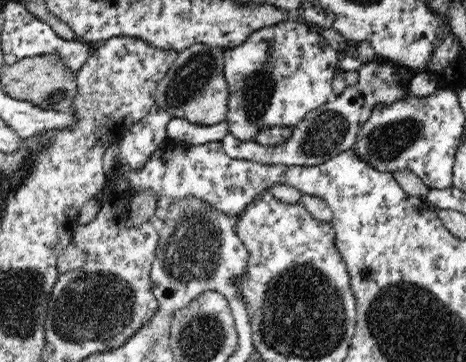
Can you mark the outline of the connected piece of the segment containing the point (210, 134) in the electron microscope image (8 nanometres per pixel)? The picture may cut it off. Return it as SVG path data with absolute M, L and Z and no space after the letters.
M172 118L167 125L168 138L190 145L208 144L213 141L221 142L228 134L230 132L227 120L214 125L200 125L193 124L184 118Z

